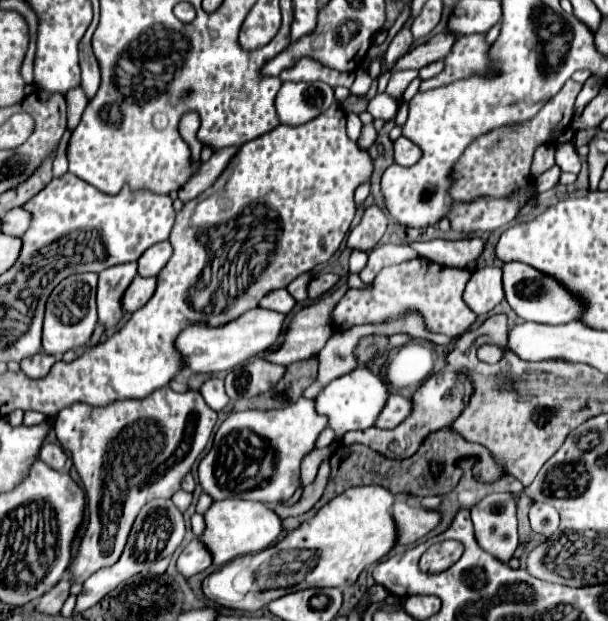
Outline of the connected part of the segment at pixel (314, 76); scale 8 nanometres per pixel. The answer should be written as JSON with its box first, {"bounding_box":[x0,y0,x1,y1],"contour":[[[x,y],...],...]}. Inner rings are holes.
{"bounding_box":[280,59,354,87],"contour":[[[302,59],[296,67],[282,71],[280,73],[282,81],[324,81],[332,87],[344,85],[350,87],[354,77],[352,73],[340,73],[340,71],[332,71],[320,63],[316,63],[314,59]]]}

